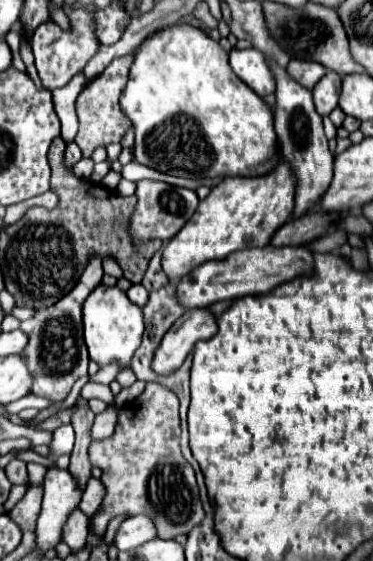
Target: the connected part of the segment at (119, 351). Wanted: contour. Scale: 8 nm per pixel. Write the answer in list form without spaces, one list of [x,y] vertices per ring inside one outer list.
[[[100,283],[84,301],[82,315],[84,315],[84,341],[90,359],[96,361],[100,367],[112,361],[118,361],[122,367],[128,367],[134,351],[140,347],[144,333],[142,309],[136,303],[132,303],[122,289],[106,287]]]

